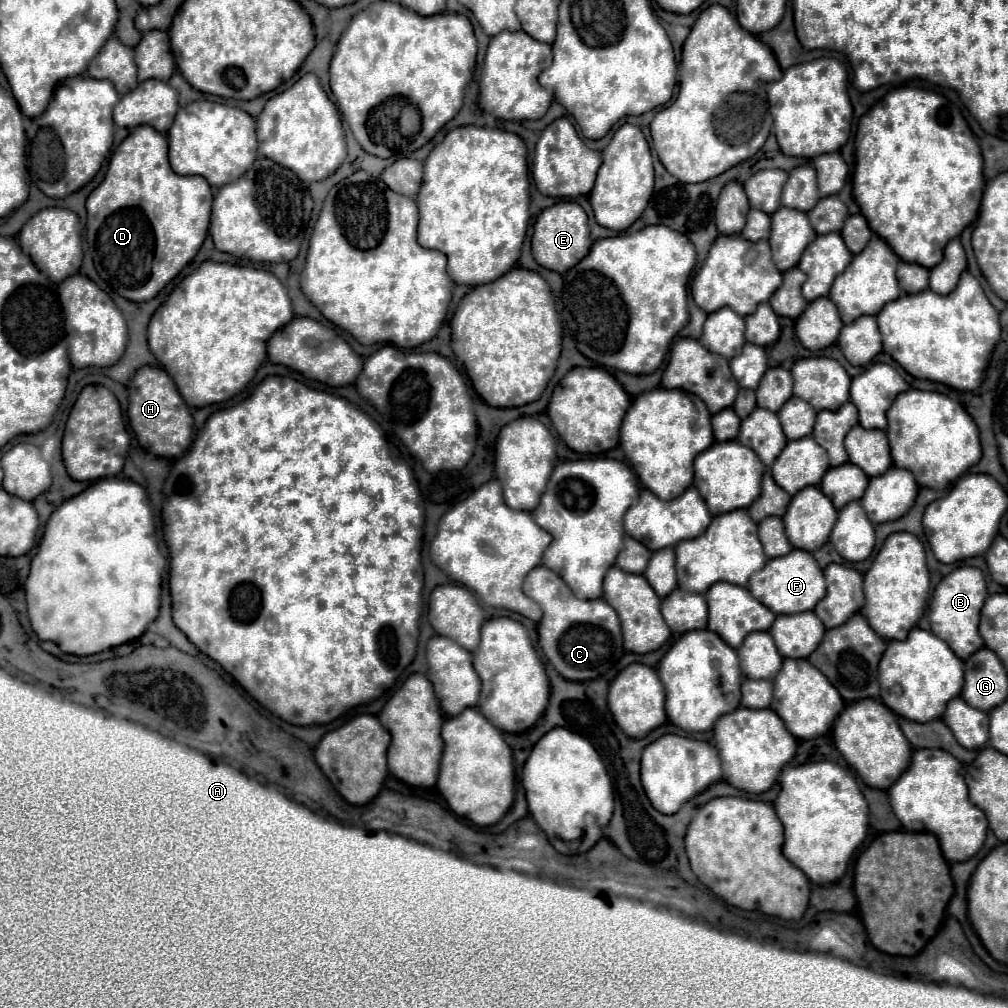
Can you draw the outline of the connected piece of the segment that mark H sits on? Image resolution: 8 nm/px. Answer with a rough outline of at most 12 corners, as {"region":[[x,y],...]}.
{"region":[[161,367],[129,383],[129,423],[143,449],[181,457],[193,417]]}

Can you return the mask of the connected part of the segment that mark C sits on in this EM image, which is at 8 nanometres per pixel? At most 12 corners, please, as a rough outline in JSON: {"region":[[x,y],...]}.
{"region":[[539,565],[525,595],[543,609],[539,645],[569,681],[625,653],[619,617]]}

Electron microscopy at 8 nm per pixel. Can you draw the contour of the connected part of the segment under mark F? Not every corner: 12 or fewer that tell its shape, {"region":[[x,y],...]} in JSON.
{"region":[[811,553],[769,559],[749,591],[775,615],[815,609],[827,593]]}

